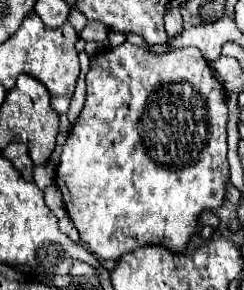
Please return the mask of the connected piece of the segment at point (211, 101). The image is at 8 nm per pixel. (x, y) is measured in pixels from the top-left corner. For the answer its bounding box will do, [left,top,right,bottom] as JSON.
[56,42,228,260]

